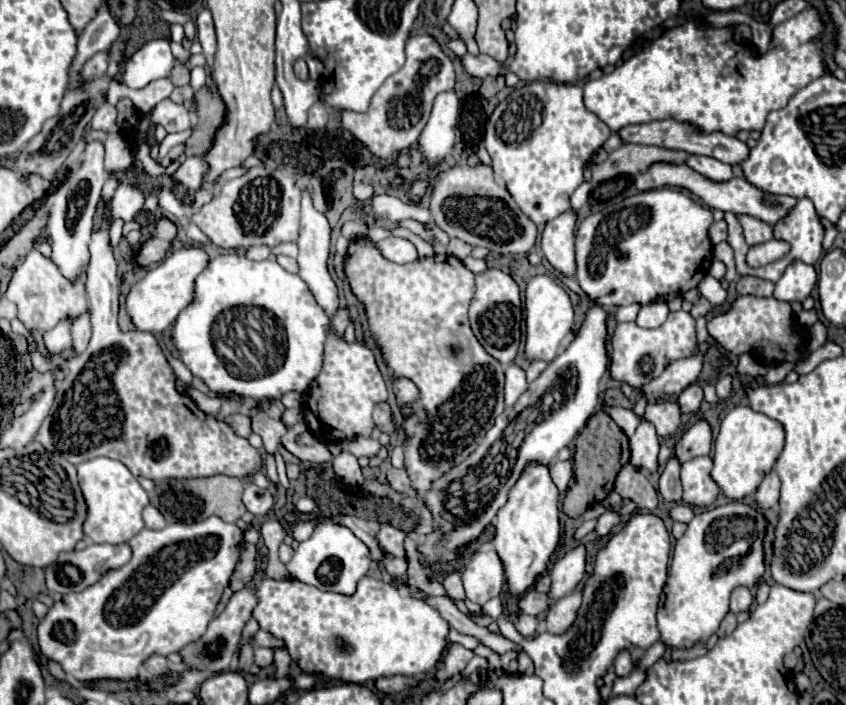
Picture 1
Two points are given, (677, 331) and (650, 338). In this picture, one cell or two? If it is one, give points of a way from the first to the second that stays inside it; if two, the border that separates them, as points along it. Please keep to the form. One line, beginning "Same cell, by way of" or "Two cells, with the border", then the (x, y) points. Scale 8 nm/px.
Same cell, by way of (670, 328)

